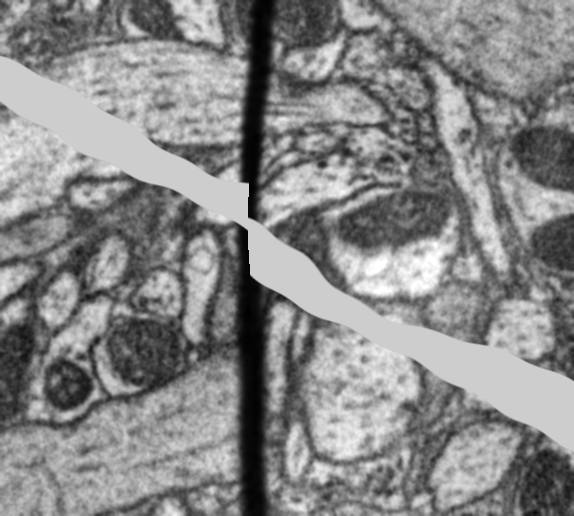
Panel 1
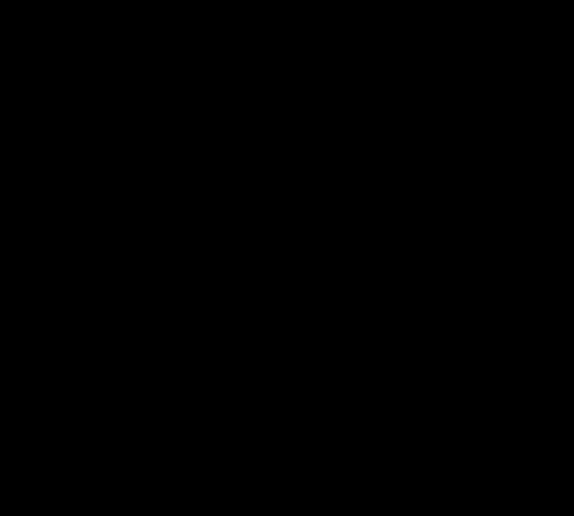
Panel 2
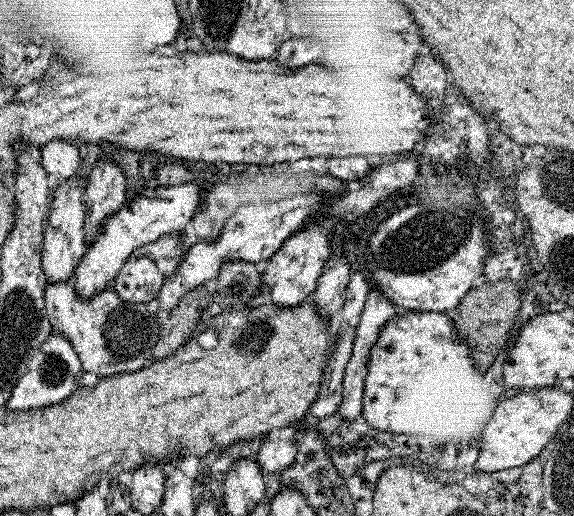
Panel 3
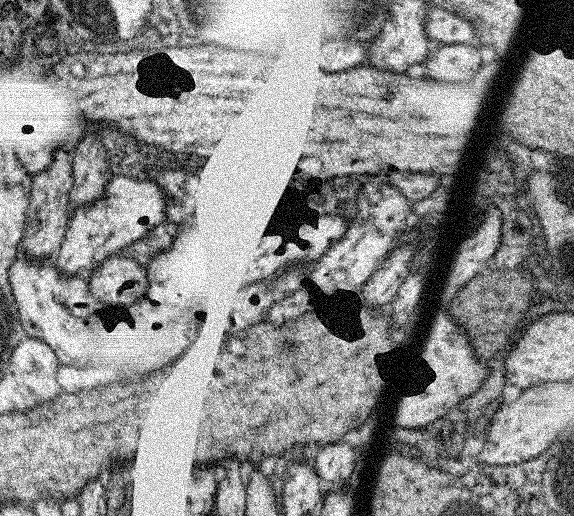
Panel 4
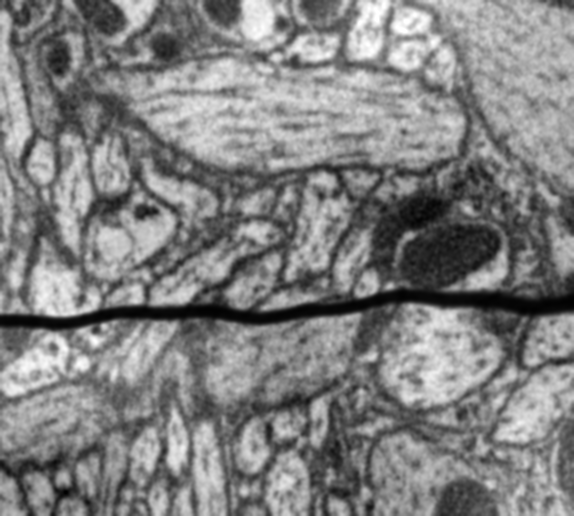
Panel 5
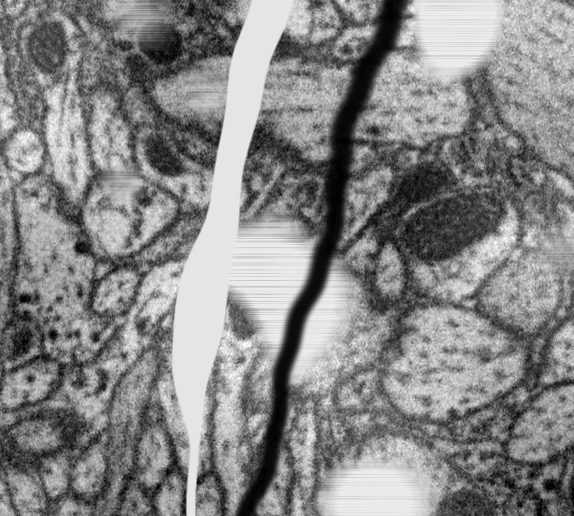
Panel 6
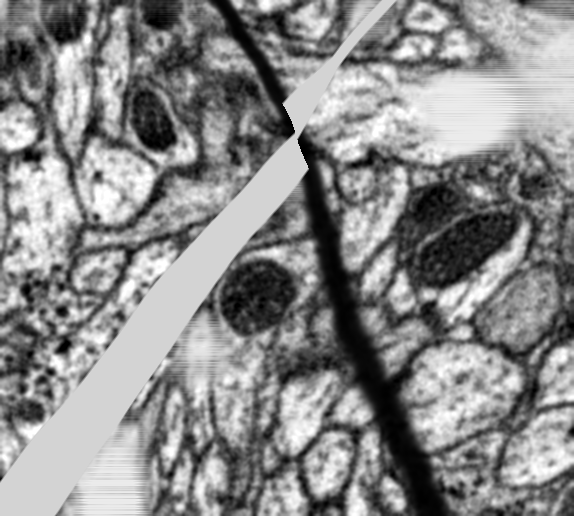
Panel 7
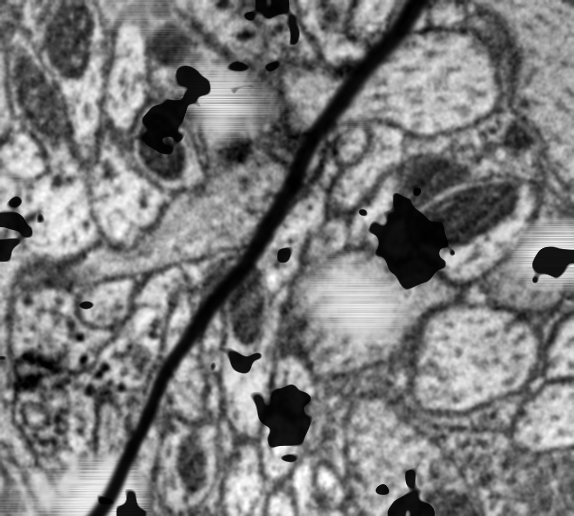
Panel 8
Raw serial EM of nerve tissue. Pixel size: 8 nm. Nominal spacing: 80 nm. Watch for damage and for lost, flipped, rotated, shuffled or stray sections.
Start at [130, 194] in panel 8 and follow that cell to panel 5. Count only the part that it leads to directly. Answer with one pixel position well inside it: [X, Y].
[118, 239]

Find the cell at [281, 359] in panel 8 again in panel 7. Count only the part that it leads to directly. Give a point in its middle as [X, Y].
[356, 410]

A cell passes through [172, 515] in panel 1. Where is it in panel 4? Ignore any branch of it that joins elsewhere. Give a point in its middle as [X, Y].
[197, 487]

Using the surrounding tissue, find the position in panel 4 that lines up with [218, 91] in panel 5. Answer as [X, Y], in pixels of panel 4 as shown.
[199, 78]

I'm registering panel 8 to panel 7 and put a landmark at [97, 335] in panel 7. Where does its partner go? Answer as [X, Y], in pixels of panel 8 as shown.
[118, 367]

